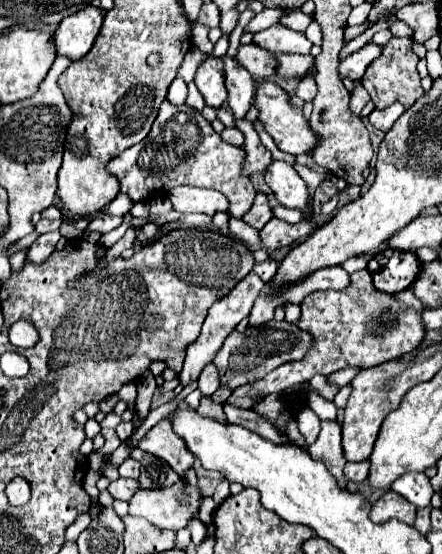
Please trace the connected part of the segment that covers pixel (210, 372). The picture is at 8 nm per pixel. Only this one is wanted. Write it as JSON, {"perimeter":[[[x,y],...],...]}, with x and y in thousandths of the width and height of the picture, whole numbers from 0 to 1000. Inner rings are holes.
{"perimeter":[[[471,655],[462,662],[462,670],[448,681],[448,702],[457,706],[457,713],[480,713],[489,702],[498,699],[498,684],[493,684],[493,666]]]}

